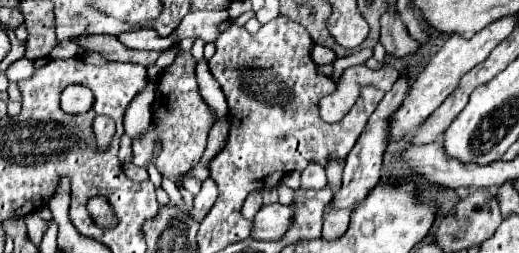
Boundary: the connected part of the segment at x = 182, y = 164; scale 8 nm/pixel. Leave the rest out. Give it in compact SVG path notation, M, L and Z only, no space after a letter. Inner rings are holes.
M178 50L176 60L166 66L158 78L156 100L152 104L152 124L140 138L134 138L132 142L132 164L148 166L150 162L154 162L158 172L175 183L182 174L186 174L192 166L200 162L206 148L208 132L212 128L212 112L198 94L194 68L196 62L190 52ZM158 146L160 150L158 154L154 154Z

